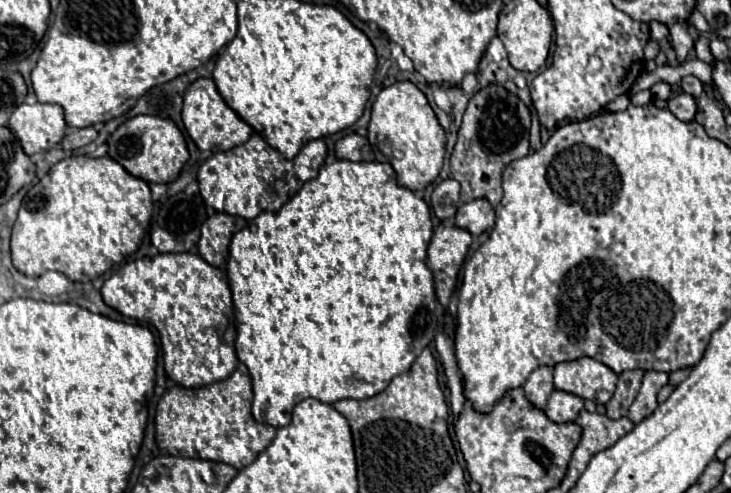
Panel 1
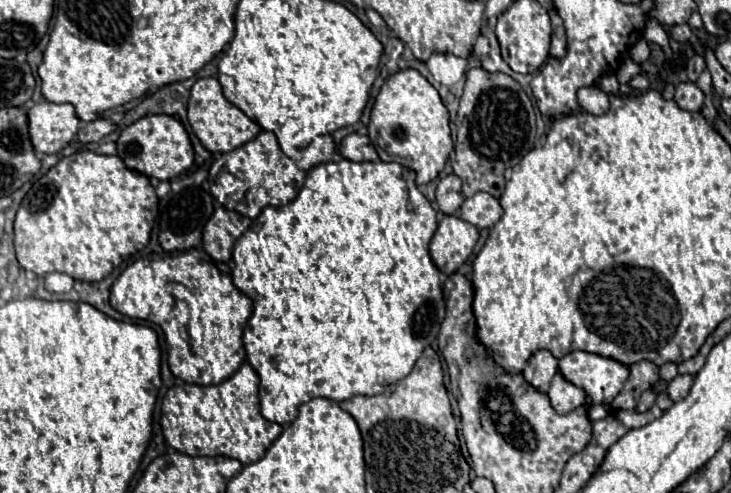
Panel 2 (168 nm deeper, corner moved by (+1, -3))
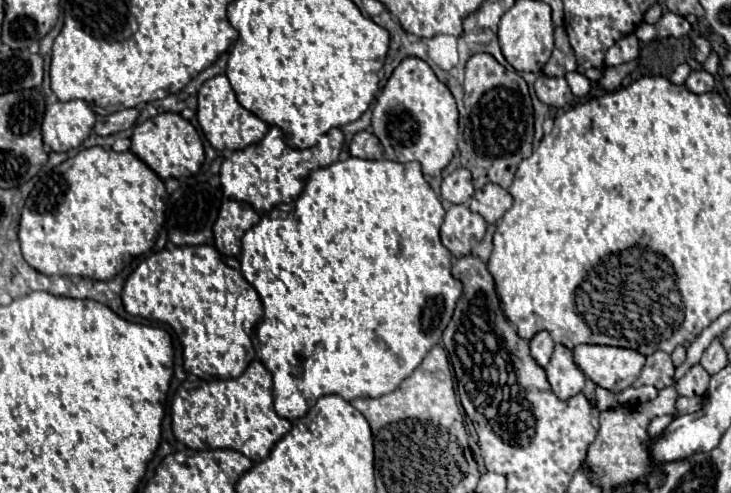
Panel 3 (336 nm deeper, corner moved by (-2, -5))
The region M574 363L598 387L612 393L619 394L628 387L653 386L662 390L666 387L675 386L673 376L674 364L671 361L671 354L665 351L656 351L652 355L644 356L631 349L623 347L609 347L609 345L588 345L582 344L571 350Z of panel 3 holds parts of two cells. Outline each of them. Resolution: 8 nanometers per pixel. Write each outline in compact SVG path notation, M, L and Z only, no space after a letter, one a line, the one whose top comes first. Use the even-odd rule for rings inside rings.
M582 344L571 350L574 363L598 387L619 394L640 376L646 358L637 351Z
M656 351L645 358L646 361L642 366L640 376L634 381L632 387L653 386L662 390L675 386L673 381L675 367L671 361L671 354L665 353L665 351Z

